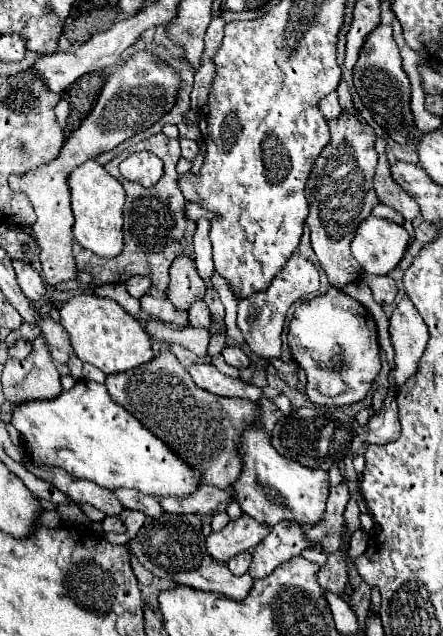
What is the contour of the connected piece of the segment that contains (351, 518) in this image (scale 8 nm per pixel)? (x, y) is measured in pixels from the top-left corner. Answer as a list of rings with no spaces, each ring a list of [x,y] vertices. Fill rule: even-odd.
[[[350,499],[348,505],[346,505],[346,511],[344,511],[344,517],[346,517],[346,525],[348,525],[348,535],[352,535],[358,527],[360,527],[360,521],[358,521],[358,503],[356,499]]]

